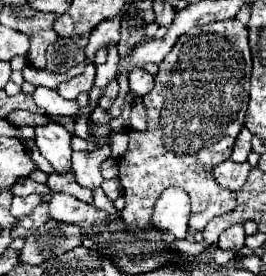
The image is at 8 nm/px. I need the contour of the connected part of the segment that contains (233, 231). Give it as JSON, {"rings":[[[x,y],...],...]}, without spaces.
{"rings":[[[234,224],[234,226],[230,226],[228,230],[224,230],[224,232],[220,234],[218,248],[238,252],[238,250],[244,248],[244,238],[246,238],[246,234],[244,234],[244,226],[242,226],[242,224]]]}

